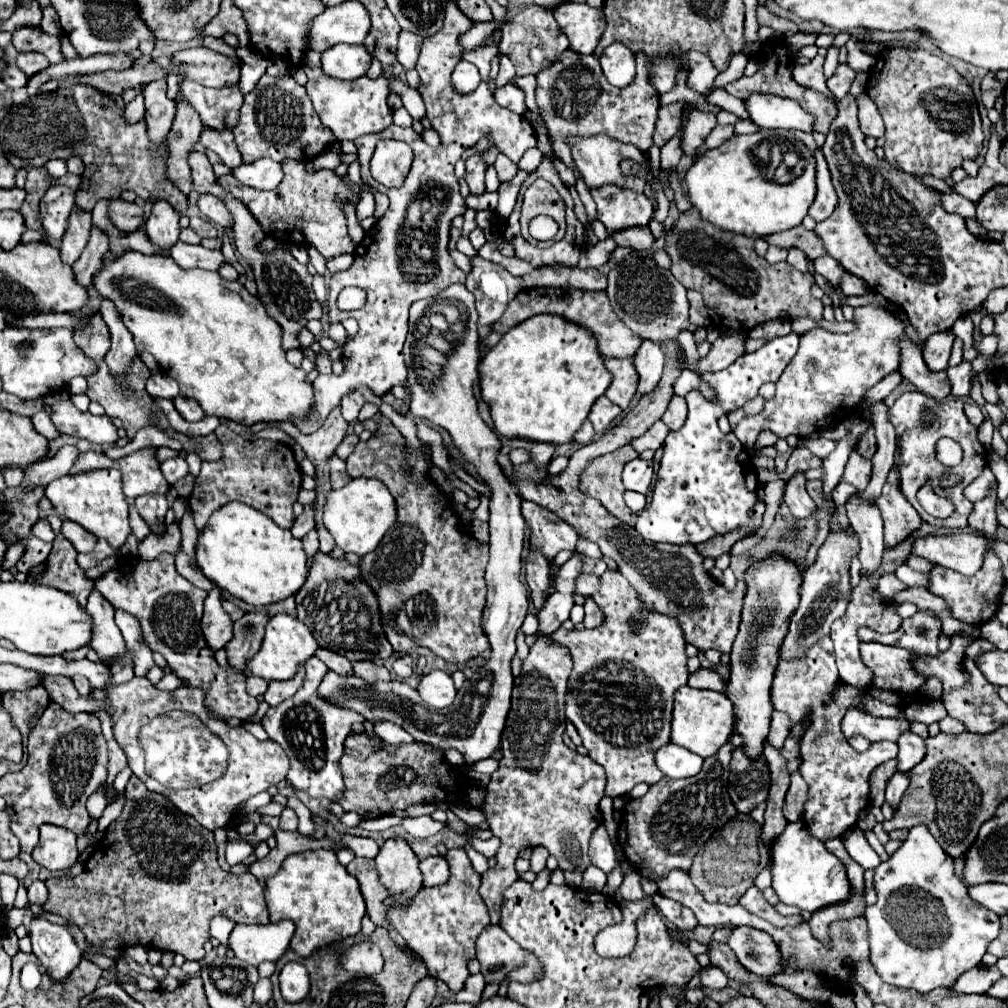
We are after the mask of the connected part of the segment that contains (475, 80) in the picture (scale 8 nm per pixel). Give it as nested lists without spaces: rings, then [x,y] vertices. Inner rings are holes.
[[[460,60],[458,66],[452,72],[452,88],[458,94],[470,94],[470,92],[474,92],[474,88],[478,88],[480,80],[482,78],[480,78],[478,68],[474,64],[466,62],[466,60]]]

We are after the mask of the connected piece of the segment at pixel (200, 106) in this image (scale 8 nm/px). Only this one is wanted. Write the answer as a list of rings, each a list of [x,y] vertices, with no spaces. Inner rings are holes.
[[[184,80],[174,102],[186,100],[202,120],[202,126],[214,130],[232,130],[238,124],[238,112],[244,94],[238,84],[230,88],[204,88],[196,82]]]

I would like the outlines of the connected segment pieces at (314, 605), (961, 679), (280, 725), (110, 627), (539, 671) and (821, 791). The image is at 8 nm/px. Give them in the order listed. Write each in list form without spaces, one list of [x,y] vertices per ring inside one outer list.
[[[318,550],[312,556],[312,568],[304,586],[296,592],[296,610],[296,618],[310,628],[320,648],[342,654],[350,662],[384,662],[394,652],[382,628],[378,598],[362,580],[360,568],[348,560],[334,560],[330,554]]]
[[[954,636],[952,646],[938,656],[916,656],[914,666],[926,676],[938,676],[944,682],[944,690],[960,688],[966,684],[966,672],[962,670],[962,656],[972,638]]]
[[[316,656],[310,658],[306,662],[304,684],[298,688],[294,696],[290,696],[282,704],[268,708],[262,726],[268,732],[268,736],[284,748],[290,760],[290,770],[286,778],[296,790],[302,790],[316,798],[338,800],[342,798],[342,790],[344,790],[342,772],[340,772],[340,756],[344,752],[344,740],[350,734],[352,724],[364,722],[364,718],[336,716],[336,704],[318,696],[318,686],[326,672],[328,666],[324,662],[320,662]]]
[[[94,590],[88,598],[86,612],[92,618],[92,642],[90,648],[102,660],[114,660],[114,656],[126,654],[126,642],[122,640],[120,628],[114,624],[114,608],[110,608],[108,600],[102,600]]]
[[[574,554],[566,564],[560,566],[556,576],[556,592],[548,598],[546,606],[538,612],[538,632],[534,646],[530,646],[530,654],[522,664],[522,674],[514,680],[512,690],[512,710],[506,720],[506,728],[502,734],[502,760],[500,768],[492,774],[490,784],[486,786],[486,802],[484,802],[484,816],[488,822],[488,828],[496,838],[500,838],[500,848],[496,854],[496,866],[494,870],[488,870],[482,874],[482,886],[480,896],[490,912],[490,924],[500,922],[500,906],[502,906],[502,892],[518,880],[518,872],[514,870],[514,860],[520,850],[544,846],[550,856],[558,860],[558,866],[562,870],[584,870],[590,864],[588,858],[588,840],[592,832],[600,826],[602,814],[598,810],[598,802],[604,796],[606,788],[606,774],[604,768],[592,762],[590,758],[580,756],[576,750],[570,750],[562,742],[566,716],[564,716],[564,694],[568,686],[568,676],[572,672],[572,656],[562,648],[560,644],[554,644],[552,636],[562,626],[564,620],[568,620],[570,610],[574,606],[574,582],[576,576],[582,572],[580,554]]]
[[[830,638],[812,644],[802,660],[780,660],[774,676],[774,710],[786,712],[790,724],[808,718],[804,736],[800,740],[798,772],[808,784],[808,800],[804,804],[802,822],[818,840],[832,840],[856,826],[858,816],[870,806],[870,774],[876,766],[896,758],[898,746],[892,742],[876,742],[866,752],[856,752],[846,742],[840,722],[850,708],[860,706],[860,688],[844,684],[834,662],[834,646]]]

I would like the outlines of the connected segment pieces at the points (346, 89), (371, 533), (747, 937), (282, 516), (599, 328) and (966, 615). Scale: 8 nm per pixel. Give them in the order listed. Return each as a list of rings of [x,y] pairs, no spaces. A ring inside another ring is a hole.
[[[306,52],[304,60],[302,60],[302,68],[308,76],[306,92],[314,104],[314,110],[318,112],[322,124],[334,132],[338,142],[354,140],[364,134],[378,134],[392,124],[392,110],[390,110],[386,98],[390,94],[390,88],[388,88],[390,76],[400,76],[404,72],[404,68],[398,62],[394,62],[394,68],[390,68],[390,72],[384,72],[374,80],[358,78],[352,82],[344,82],[344,80],[322,74],[322,64],[318,58],[318,52]],[[360,98],[366,98],[366,100],[362,100],[362,104],[360,104]]]
[[[364,476],[354,478],[338,490],[328,490],[324,496],[322,522],[326,530],[334,536],[338,548],[342,548],[344,552],[366,556],[380,544],[382,536],[394,524],[394,520],[396,520],[394,498],[376,478],[364,478]]]
[[[736,926],[728,938],[728,946],[740,964],[760,976],[776,976],[782,972],[782,954],[772,936],[752,926]]]
[[[220,424],[214,434],[222,444],[222,458],[218,462],[208,462],[208,460],[202,462],[200,476],[196,478],[194,490],[188,498],[188,506],[192,512],[194,524],[198,528],[198,534],[206,526],[212,512],[216,512],[220,506],[232,500],[244,502],[260,510],[282,528],[292,528],[296,518],[292,512],[292,504],[296,502],[300,484],[302,484],[302,474],[294,460],[292,448],[278,442],[270,442],[270,440],[248,442],[240,438],[236,432],[232,432],[226,424]]]
[[[532,288],[532,290],[520,292],[508,304],[502,318],[494,324],[494,332],[506,334],[510,328],[514,328],[516,324],[520,324],[526,318],[536,316],[536,314],[558,314],[570,322],[588,326],[598,340],[600,354],[606,358],[632,358],[634,352],[638,352],[638,348],[642,344],[642,338],[638,334],[630,332],[630,328],[626,328],[626,324],[622,324],[622,320],[618,320],[616,312],[610,306],[606,292],[582,292],[582,290],[574,290],[574,288]]]
[[[988,552],[982,570],[978,570],[974,576],[964,576],[960,572],[954,572],[950,568],[942,568],[942,566],[934,566],[934,570],[930,572],[930,592],[942,596],[948,602],[948,608],[952,612],[954,618],[968,622],[968,624],[982,624],[988,618],[992,618],[1000,606],[1000,590],[1006,584],[1004,576],[1002,576],[1002,566],[1000,560]]]

